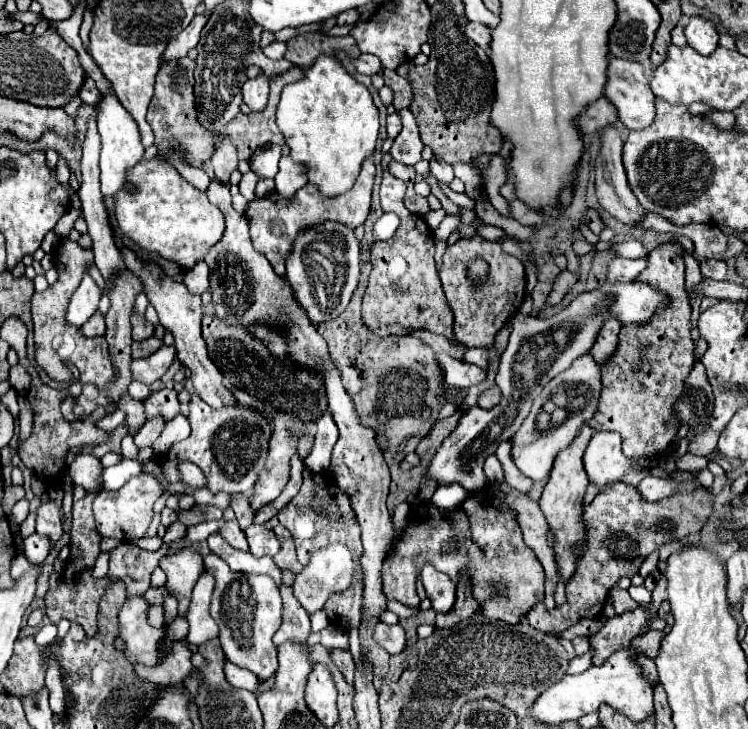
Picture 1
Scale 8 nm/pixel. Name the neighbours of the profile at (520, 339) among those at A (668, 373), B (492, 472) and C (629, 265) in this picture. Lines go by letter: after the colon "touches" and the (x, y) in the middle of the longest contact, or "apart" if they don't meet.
A: touches (658, 310)
B: touches (483, 469)
C: touches (622, 280)

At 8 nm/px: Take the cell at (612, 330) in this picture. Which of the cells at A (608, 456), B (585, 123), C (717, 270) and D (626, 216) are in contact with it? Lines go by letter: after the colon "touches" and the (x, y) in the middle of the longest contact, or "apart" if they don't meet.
A: apart
B: apart
C: apart
D: apart

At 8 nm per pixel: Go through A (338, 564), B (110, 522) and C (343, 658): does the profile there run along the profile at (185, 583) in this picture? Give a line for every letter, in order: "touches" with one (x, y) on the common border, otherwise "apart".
A: apart
B: apart
C: apart

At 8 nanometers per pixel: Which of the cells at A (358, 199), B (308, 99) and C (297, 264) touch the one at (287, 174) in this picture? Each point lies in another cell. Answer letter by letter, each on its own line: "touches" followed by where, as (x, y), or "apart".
A: touches (292, 196)
B: touches (302, 165)
C: apart

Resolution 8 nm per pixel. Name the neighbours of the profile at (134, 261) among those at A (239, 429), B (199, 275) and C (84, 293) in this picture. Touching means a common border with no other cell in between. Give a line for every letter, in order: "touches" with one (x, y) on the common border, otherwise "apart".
A: touches (211, 405)
B: touches (188, 290)
C: apart

